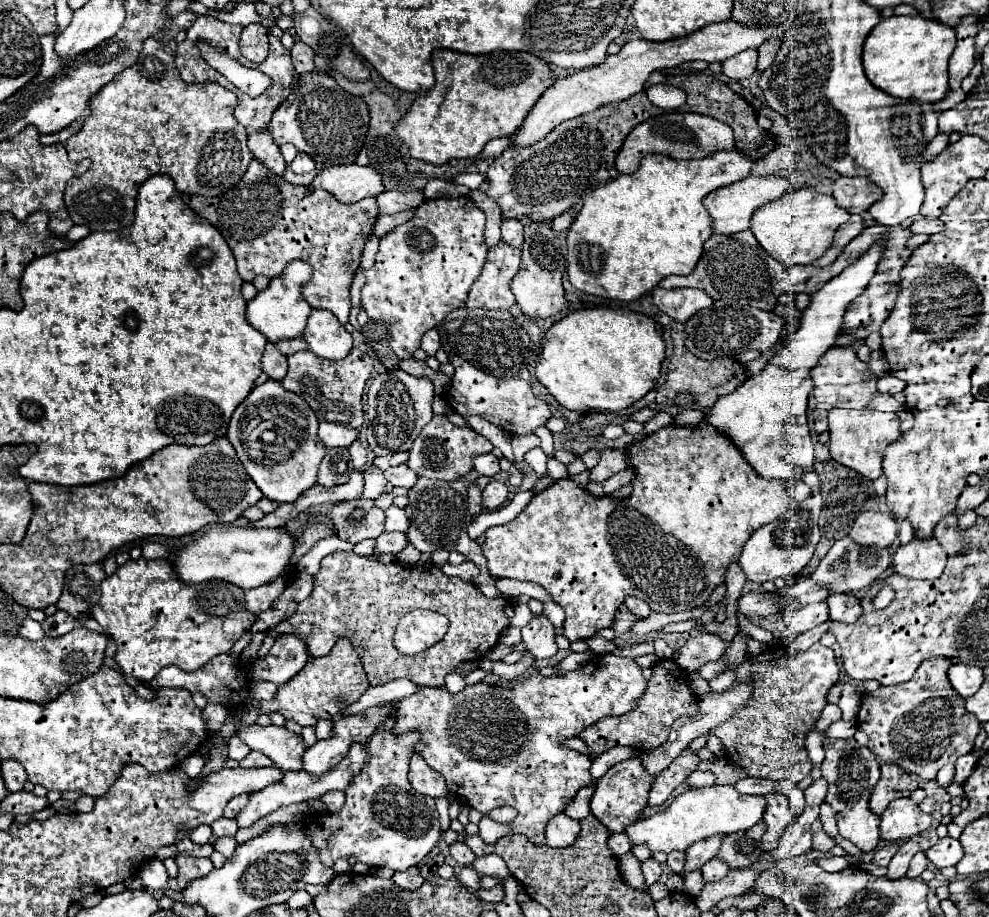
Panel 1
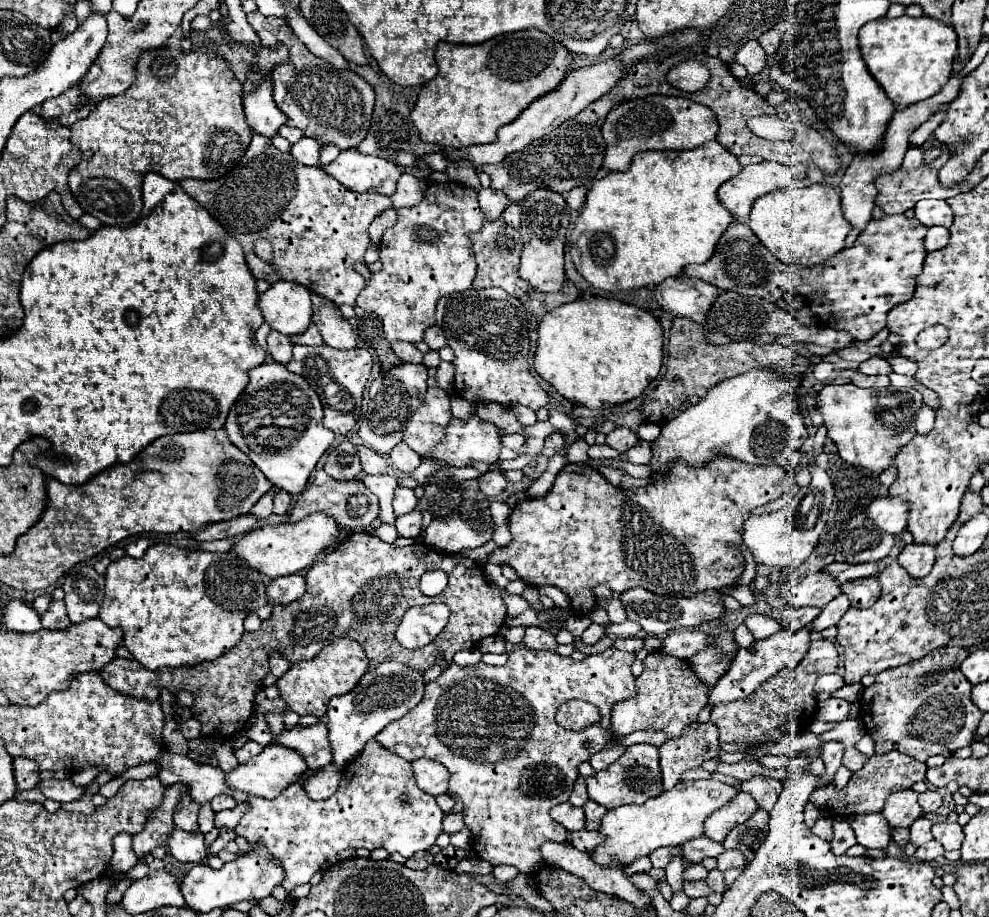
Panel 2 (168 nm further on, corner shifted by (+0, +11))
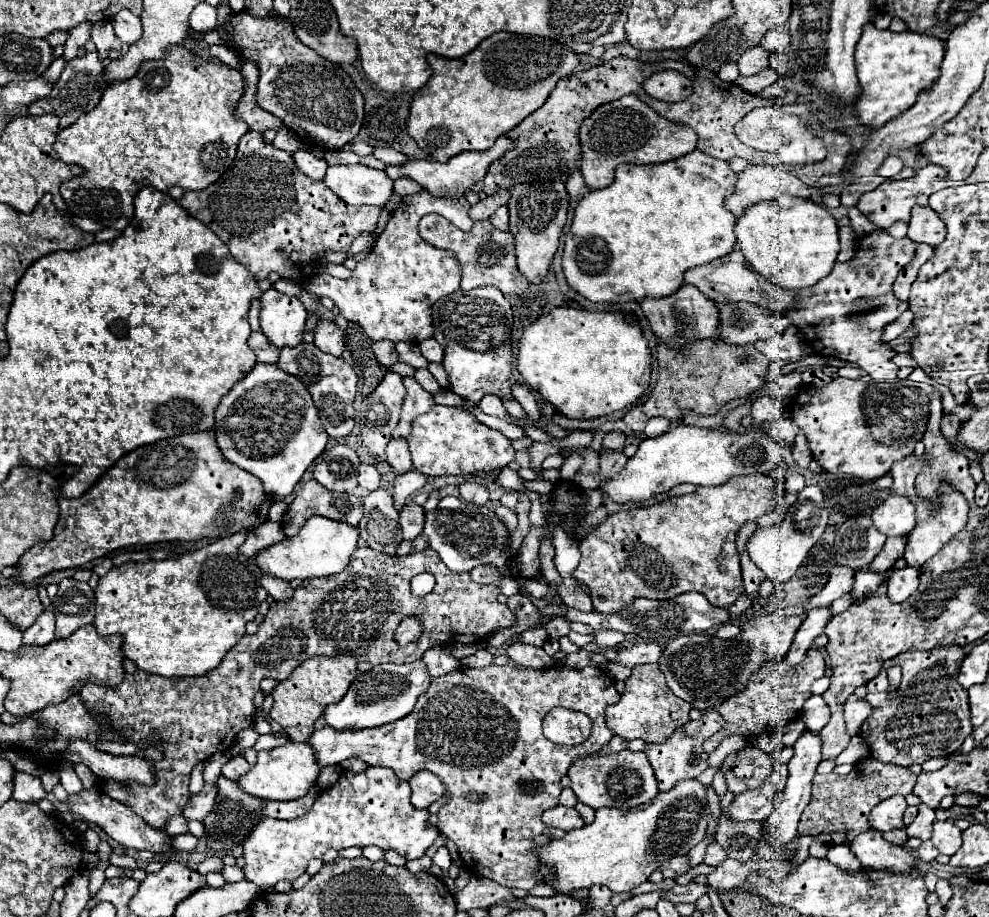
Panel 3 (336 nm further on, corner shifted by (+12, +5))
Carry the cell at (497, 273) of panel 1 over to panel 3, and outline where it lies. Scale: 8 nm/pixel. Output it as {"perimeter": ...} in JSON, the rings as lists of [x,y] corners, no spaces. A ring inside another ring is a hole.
{"perimeter":[[[426,215],[420,221],[420,237],[440,249],[448,249],[456,255],[458,263],[462,265],[462,291],[472,291],[476,287],[496,287],[504,295],[522,295],[528,289],[526,277],[516,267],[516,257],[514,257],[514,235],[502,233],[492,227],[490,221],[476,221],[472,231],[464,233],[456,229],[452,223],[448,223],[440,215]]]}

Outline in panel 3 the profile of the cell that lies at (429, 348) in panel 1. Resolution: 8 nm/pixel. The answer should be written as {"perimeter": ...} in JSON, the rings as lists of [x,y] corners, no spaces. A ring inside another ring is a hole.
{"perimeter":[[[426,339],[426,341],[418,343],[418,345],[420,345],[422,355],[424,355],[428,361],[436,361],[436,363],[440,363],[440,361],[442,361],[444,351],[442,351],[442,347],[436,343],[436,339]]]}

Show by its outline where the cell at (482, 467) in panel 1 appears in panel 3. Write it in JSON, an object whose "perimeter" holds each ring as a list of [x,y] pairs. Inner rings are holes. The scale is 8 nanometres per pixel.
{"perimeter":[[[436,405],[426,415],[414,419],[408,445],[414,469],[422,475],[468,475],[472,471],[494,471],[506,467],[514,459],[510,439],[500,431],[478,423],[472,413],[444,405]]]}

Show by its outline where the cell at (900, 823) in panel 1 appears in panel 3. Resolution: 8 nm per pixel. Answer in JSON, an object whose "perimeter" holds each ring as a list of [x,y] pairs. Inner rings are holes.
{"perimeter":[[[890,797],[890,799],[884,799],[882,803],[878,803],[870,815],[868,815],[868,821],[870,821],[870,827],[884,833],[884,831],[892,831],[892,829],[904,829],[904,821],[902,821],[902,815],[904,815],[904,809],[908,807],[908,803],[904,801],[904,797]]]}

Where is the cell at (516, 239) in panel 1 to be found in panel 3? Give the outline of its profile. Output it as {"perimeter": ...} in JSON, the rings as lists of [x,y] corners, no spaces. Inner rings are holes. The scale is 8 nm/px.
{"perimeter":[[[498,207],[496,213],[490,217],[490,223],[500,231],[508,231],[508,207]]]}

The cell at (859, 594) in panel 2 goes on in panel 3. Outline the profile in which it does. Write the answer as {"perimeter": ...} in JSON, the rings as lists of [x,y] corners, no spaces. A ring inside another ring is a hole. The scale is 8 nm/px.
{"perimeter":[[[868,567],[860,569],[860,571],[854,575],[854,587],[852,587],[852,591],[850,591],[854,603],[856,603],[856,601],[862,601],[862,599],[866,599],[870,593],[874,593],[884,579],[886,579],[886,575],[872,573]]]}

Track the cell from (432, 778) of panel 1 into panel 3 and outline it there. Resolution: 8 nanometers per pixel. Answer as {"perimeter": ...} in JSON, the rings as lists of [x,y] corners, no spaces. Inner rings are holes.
{"perimeter":[[[418,771],[414,777],[408,779],[408,785],[412,787],[412,805],[416,809],[426,809],[430,803],[438,801],[442,797],[444,785],[440,779],[430,771]]]}

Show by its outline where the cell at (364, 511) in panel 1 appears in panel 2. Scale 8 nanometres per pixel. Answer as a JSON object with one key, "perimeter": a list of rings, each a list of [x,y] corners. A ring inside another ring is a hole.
{"perimeter":[[[318,469],[316,475],[314,475],[312,485],[296,501],[292,513],[288,515],[288,521],[290,523],[302,521],[306,515],[316,513],[316,511],[322,511],[322,513],[334,517],[344,529],[354,531],[356,527],[364,527],[364,525],[370,525],[372,521],[376,521],[376,517],[378,517],[378,499],[364,487],[362,481],[336,481],[326,471]]]}

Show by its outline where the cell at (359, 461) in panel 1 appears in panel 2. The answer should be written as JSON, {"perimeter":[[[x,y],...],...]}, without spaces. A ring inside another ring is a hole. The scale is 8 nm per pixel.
{"perimeter":[[[364,445],[358,447],[358,453],[360,453],[362,469],[364,469],[366,475],[382,475],[382,473],[386,473],[388,461],[380,453],[376,453],[376,451],[372,451],[372,449],[364,447]]]}

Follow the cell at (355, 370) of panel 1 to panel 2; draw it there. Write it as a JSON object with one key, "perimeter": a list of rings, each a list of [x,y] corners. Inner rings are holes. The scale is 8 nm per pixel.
{"perimeter":[[[294,345],[292,361],[286,365],[292,373],[298,373],[310,381],[314,391],[320,395],[324,405],[324,425],[332,429],[336,435],[348,435],[360,419],[360,401],[364,385],[370,377],[372,357],[366,349],[350,349],[340,351],[328,345],[308,347],[308,345]]]}

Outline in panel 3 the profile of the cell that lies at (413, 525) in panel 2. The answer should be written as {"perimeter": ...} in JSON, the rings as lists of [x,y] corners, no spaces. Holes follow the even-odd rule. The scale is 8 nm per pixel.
{"perimeter":[[[408,501],[404,505],[404,509],[400,511],[400,527],[402,527],[402,537],[412,541],[416,535],[420,535],[422,527],[424,527],[424,511],[420,505]]]}

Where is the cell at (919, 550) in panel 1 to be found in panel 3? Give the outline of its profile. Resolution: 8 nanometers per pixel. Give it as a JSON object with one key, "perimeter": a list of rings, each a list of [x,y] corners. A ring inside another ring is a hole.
{"perimeter":[[[902,567],[892,569],[888,579],[888,597],[896,603],[902,603],[918,589],[918,569],[914,567]]]}

